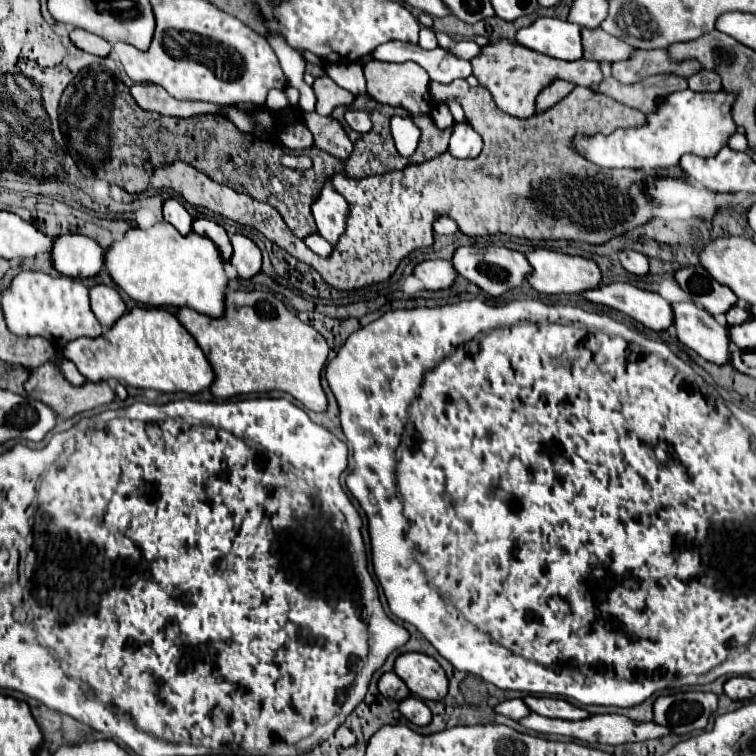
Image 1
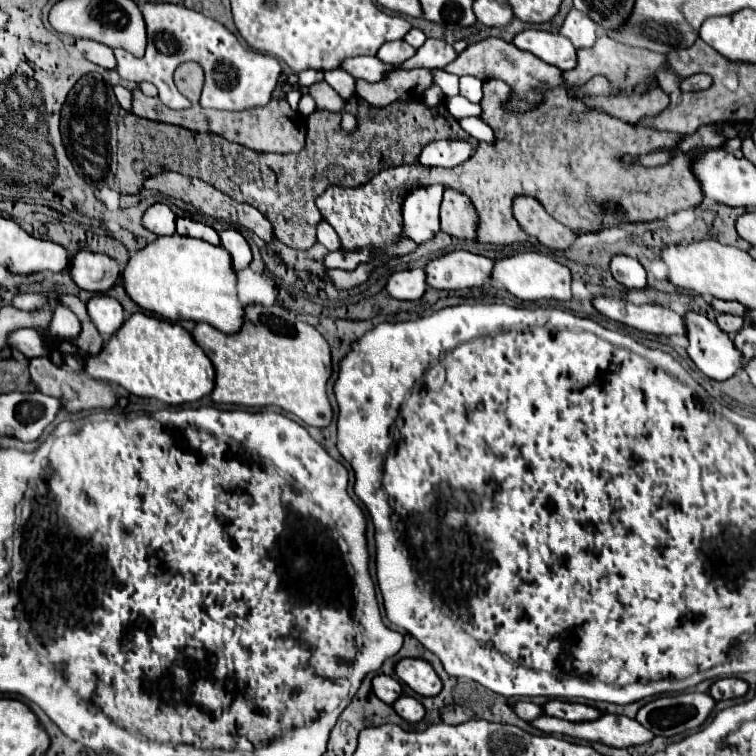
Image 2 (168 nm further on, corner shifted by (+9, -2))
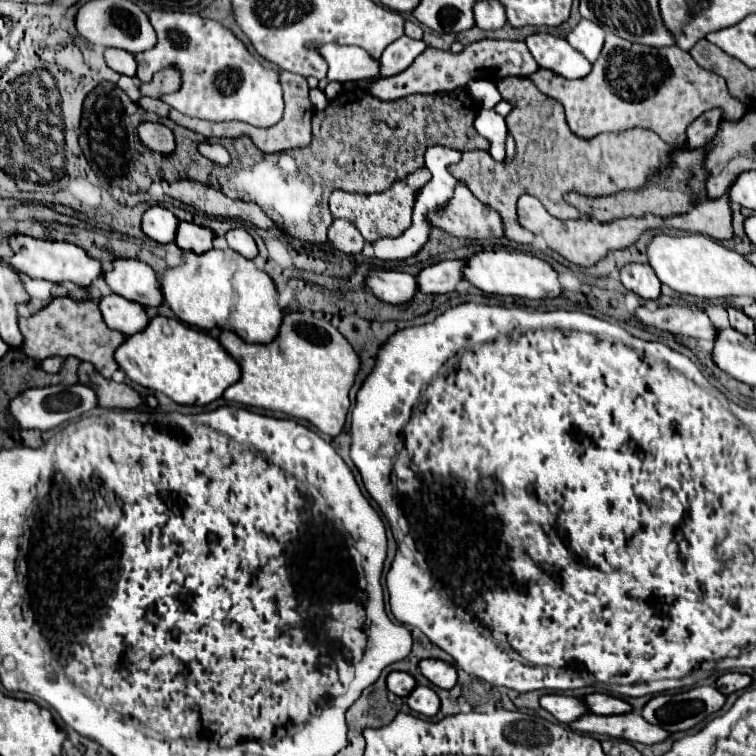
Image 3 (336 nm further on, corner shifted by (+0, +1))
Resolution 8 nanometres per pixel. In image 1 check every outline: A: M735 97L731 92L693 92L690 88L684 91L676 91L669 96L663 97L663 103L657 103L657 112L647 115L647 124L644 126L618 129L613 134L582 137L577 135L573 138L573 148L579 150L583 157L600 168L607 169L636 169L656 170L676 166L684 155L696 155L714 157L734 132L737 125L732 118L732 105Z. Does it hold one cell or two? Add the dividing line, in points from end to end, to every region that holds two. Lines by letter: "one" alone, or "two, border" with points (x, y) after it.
A: one

